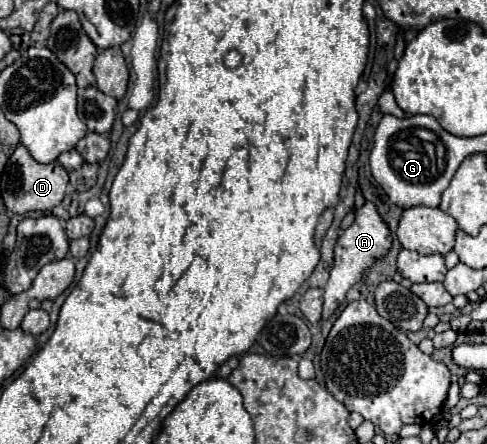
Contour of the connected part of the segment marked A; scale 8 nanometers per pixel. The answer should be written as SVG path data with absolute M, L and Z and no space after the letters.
M365 202L355 212L353 224L347 230L343 230L343 234L337 238L333 268L329 272L329 282L327 282L325 292L323 292L323 320L327 320L339 308L339 304L343 302L349 288L363 278L365 270L369 266L373 266L379 258L383 258L391 250L391 240L393 240L391 230L389 230L387 222L381 218L377 206L373 202Z

